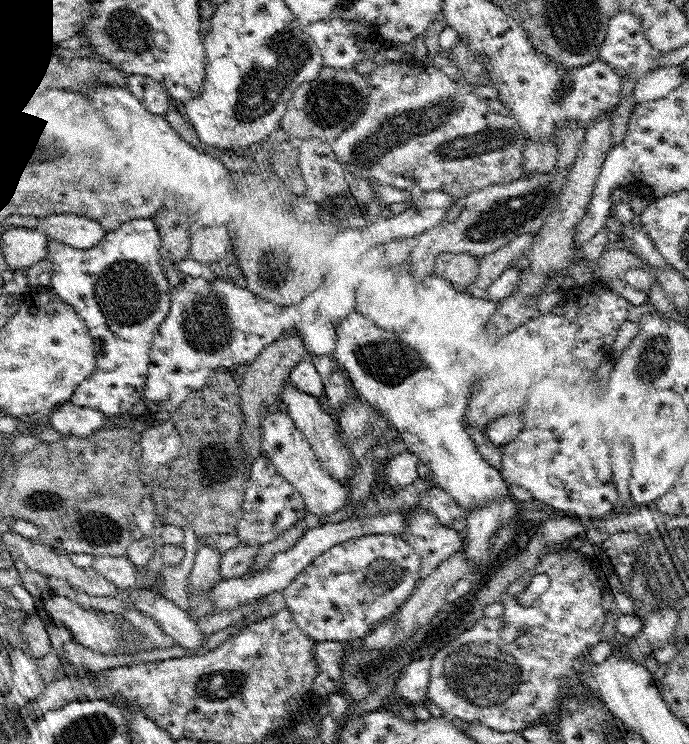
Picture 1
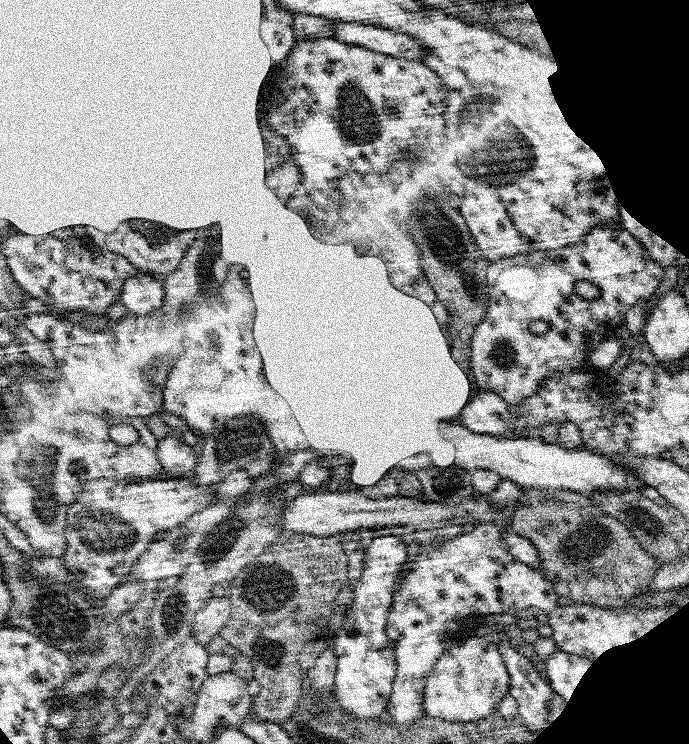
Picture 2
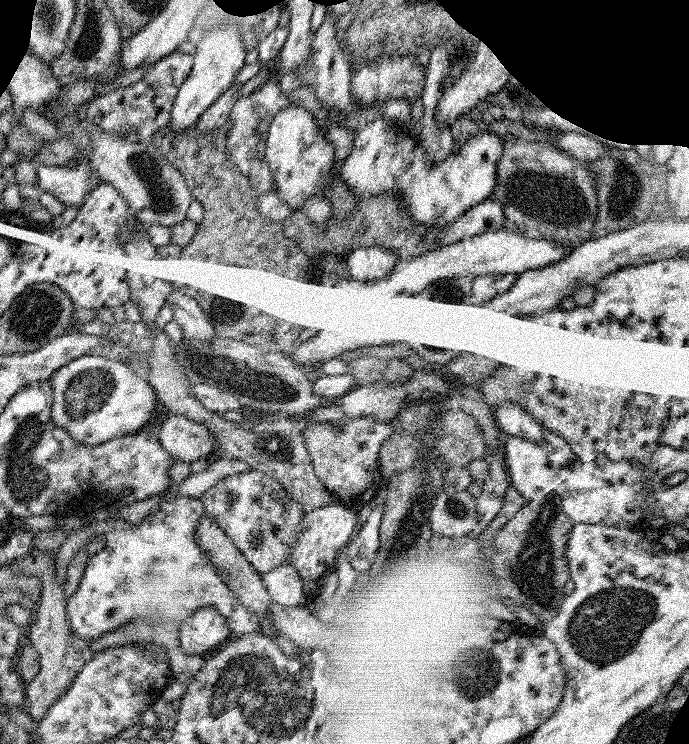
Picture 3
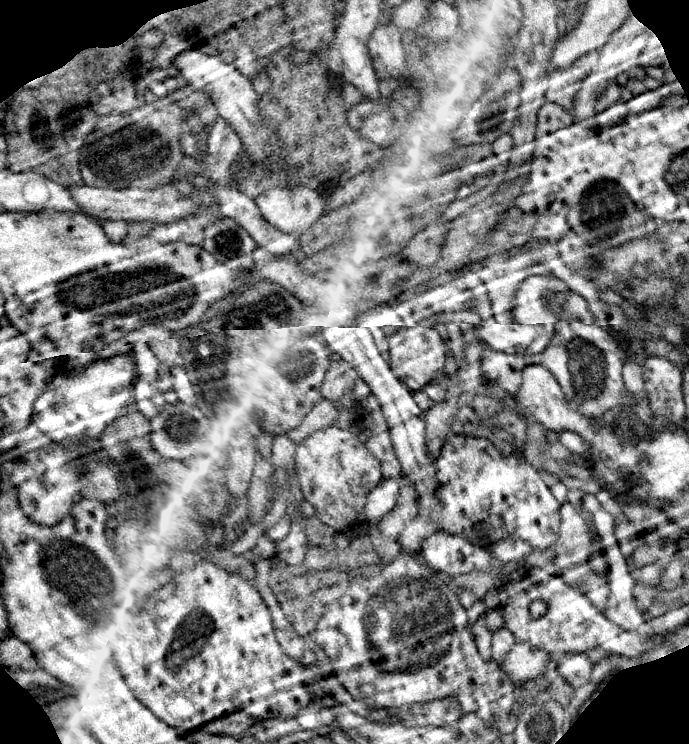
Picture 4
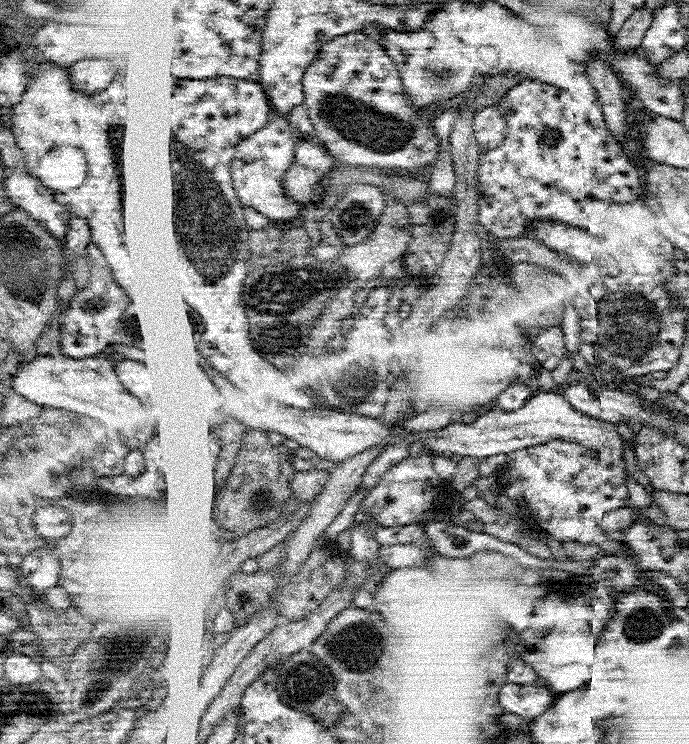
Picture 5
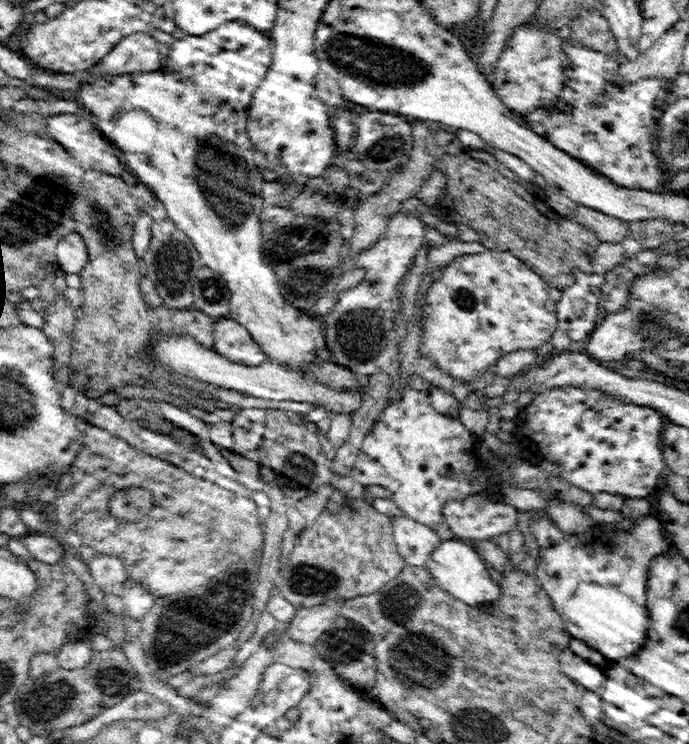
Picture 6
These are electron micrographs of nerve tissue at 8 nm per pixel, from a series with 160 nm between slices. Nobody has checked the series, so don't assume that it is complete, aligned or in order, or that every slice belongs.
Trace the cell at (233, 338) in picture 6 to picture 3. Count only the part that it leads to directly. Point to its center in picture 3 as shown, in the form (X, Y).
(369, 264)

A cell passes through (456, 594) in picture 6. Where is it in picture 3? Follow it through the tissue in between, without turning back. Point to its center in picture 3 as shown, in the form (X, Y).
(95, 398)

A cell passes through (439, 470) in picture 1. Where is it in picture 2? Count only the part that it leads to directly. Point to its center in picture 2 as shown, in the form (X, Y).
(219, 376)

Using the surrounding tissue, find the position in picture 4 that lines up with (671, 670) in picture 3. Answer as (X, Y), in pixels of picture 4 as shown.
(28, 645)

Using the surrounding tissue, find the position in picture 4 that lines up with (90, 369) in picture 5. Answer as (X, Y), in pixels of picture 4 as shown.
(253, 165)

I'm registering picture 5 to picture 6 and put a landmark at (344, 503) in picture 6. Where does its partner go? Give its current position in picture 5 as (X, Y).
(311, 537)

